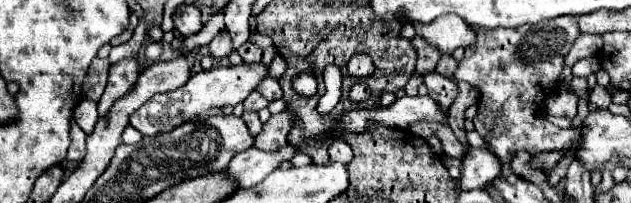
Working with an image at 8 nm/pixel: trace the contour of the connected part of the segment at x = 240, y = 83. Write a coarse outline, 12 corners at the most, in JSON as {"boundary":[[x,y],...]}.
{"boundary":[[219,66],[155,94],[129,122],[171,132],[209,108],[237,106],[267,66]]}

